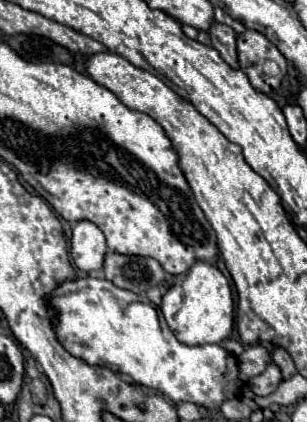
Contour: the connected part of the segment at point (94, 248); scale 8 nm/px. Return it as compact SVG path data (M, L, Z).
M79 221L73 227L71 237L71 257L75 265L81 271L91 273L103 269L105 255L107 255L107 243L103 231L91 221Z

